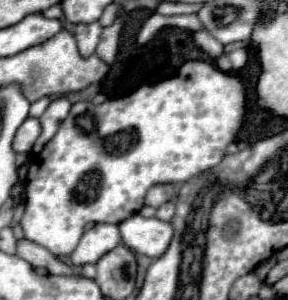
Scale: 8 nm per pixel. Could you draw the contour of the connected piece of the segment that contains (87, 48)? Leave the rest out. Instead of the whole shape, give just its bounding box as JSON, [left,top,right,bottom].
[75,21,101,57]

